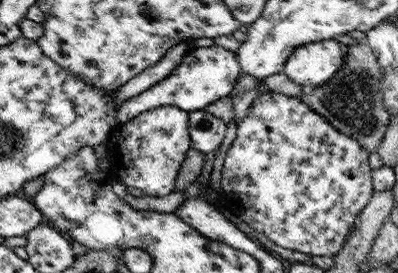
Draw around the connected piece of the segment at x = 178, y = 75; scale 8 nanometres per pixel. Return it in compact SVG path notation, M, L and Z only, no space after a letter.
M213 44L209 47L193 47L177 64L177 67L161 81L154 83L146 91L139 93L121 103L115 113L115 123L123 124L129 119L140 115L142 111L157 109L157 107L177 107L186 112L201 110L213 101L219 101L230 96L235 83L239 79L239 64L236 54Z

